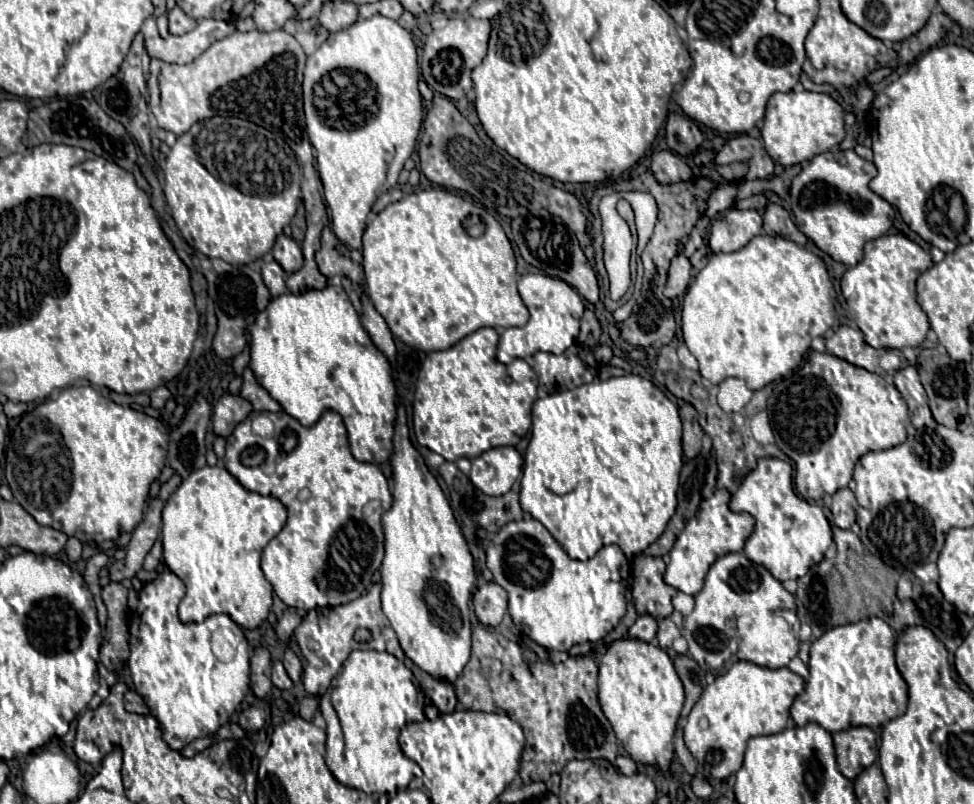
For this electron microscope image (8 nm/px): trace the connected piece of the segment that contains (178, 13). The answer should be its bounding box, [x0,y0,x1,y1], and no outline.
[169,6,195,34]

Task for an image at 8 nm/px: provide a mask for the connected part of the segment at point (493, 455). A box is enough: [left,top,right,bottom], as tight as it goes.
[469,446,523,496]

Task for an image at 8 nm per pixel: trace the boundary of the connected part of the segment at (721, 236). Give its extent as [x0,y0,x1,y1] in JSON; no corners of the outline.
[709,208,763,252]

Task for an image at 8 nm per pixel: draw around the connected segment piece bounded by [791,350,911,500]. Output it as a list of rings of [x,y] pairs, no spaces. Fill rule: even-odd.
[[[811,350],[803,366],[795,370],[795,380],[807,380],[807,376],[819,376],[819,384],[827,384],[827,392],[839,400],[839,416],[835,416],[835,428],[831,428],[831,436],[823,436],[819,440],[819,448],[811,448],[811,452],[791,452],[791,460],[795,462],[795,488],[803,498],[819,498],[825,494],[835,494],[839,488],[845,488],[853,476],[855,462],[867,454],[869,450],[887,450],[895,444],[903,444],[908,437],[907,426],[911,425],[911,418],[905,400],[901,398],[899,390],[893,384],[887,384],[879,374],[873,374],[865,368],[853,366],[833,354],[815,352]]]

